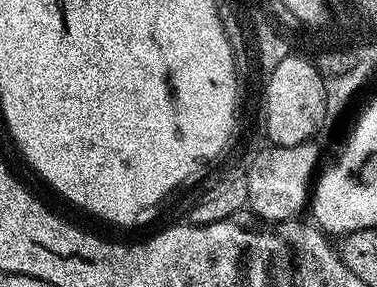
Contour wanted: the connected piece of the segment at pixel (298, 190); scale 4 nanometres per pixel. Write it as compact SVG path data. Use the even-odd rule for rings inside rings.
M312 140L298 145L271 146L257 153L249 165L247 179L248 208L253 216L266 223L292 221L306 212L311 201L311 190L318 172L317 149Z

